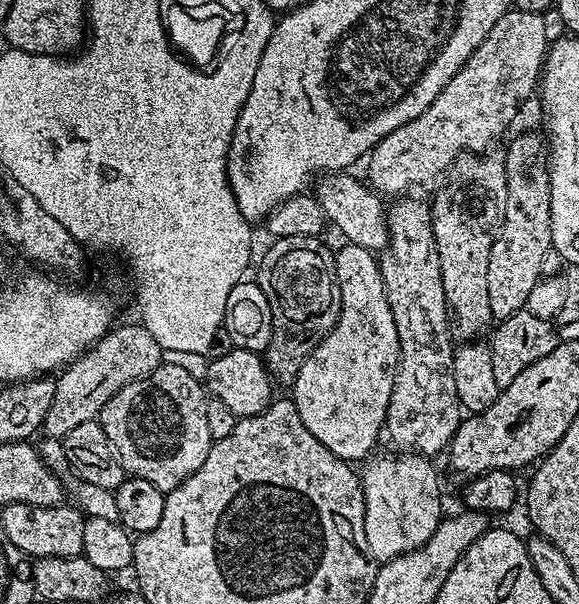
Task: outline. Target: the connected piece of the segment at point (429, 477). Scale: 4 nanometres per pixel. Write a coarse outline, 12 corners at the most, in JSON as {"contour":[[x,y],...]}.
{"contour":[[433,461],[360,470],[364,536],[379,564],[423,546],[444,517]]}

